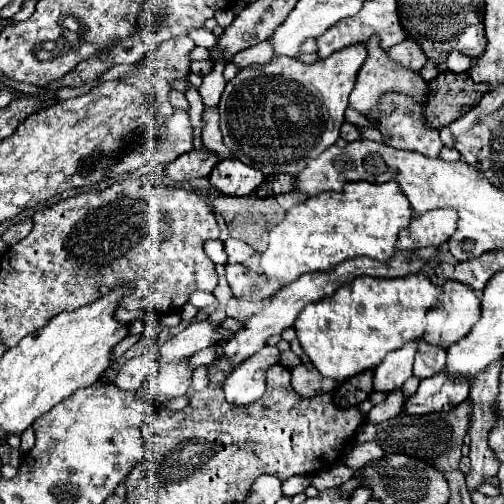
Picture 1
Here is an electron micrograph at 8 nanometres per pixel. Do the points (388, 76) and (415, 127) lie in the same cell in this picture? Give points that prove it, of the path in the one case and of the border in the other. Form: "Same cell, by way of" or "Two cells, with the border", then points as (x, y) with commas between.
Two cells, with the border (367, 116), (379, 112), (380, 101), (383, 100), (383, 96), (387, 96), (390, 93), (401, 94), (401, 96), (409, 97), (409, 100), (422, 104)

